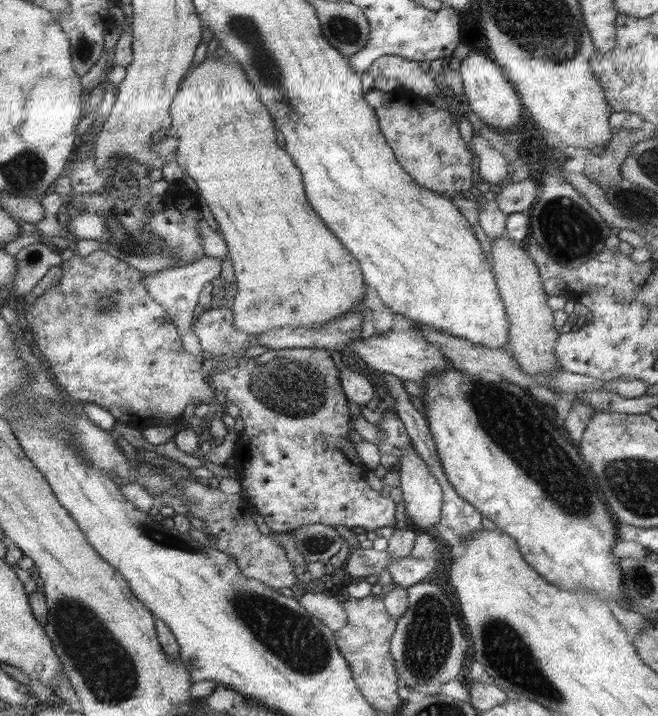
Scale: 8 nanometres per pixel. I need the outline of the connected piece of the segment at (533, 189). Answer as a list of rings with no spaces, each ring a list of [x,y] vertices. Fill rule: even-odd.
[[[530,177],[526,180],[509,183],[502,187],[502,191],[497,195],[494,202],[499,211],[505,215],[515,214],[515,212],[527,212],[533,207],[537,200],[540,185]]]

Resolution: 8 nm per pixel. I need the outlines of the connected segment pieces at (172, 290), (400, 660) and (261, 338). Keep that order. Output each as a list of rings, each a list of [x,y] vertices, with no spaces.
[[[204,256],[197,262],[190,262],[178,267],[167,268],[167,270],[159,270],[159,272],[153,272],[153,274],[145,273],[143,275],[142,284],[146,286],[146,291],[156,302],[166,309],[170,319],[177,326],[177,331],[181,334],[184,348],[191,352],[191,355],[195,356],[196,361],[200,365],[203,361],[203,358],[201,358],[202,348],[192,329],[193,320],[198,312],[196,309],[197,296],[199,296],[201,288],[207,282],[216,282],[218,280],[220,269],[221,260]]]
[[[419,582],[406,587],[408,605],[405,612],[397,617],[395,630],[391,635],[391,657],[399,681],[413,697],[440,695],[445,682],[454,679],[463,666],[463,652],[469,641],[461,636],[459,616],[445,594],[430,583]]]
[[[347,311],[344,315],[324,322],[316,329],[270,328],[252,336],[252,344],[271,350],[308,348],[337,351],[347,347],[349,341],[360,336],[362,314],[360,311]]]

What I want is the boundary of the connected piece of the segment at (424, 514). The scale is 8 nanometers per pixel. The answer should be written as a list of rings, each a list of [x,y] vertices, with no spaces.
[[[413,442],[402,450],[398,463],[401,506],[409,524],[427,532],[439,520],[441,491],[422,457],[414,451]]]

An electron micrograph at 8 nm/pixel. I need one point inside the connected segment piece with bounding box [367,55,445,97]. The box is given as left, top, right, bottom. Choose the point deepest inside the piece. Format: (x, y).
(421, 83)

